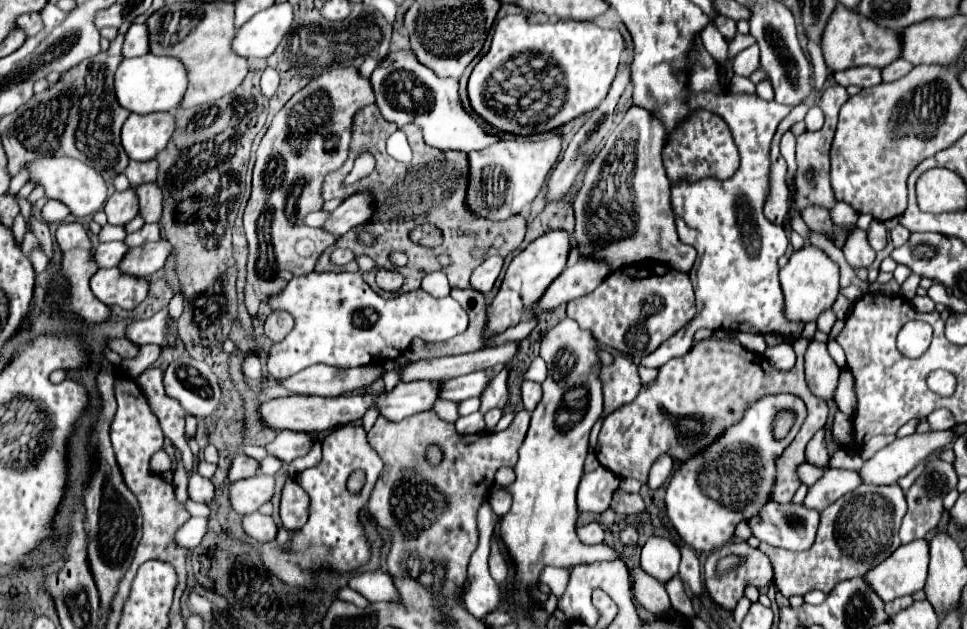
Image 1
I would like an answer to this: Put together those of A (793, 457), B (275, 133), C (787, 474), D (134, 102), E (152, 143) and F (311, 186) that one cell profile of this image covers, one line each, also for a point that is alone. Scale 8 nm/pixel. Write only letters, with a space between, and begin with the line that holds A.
A C
B F
D
E

